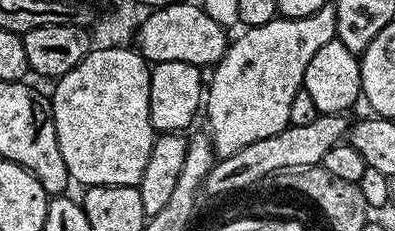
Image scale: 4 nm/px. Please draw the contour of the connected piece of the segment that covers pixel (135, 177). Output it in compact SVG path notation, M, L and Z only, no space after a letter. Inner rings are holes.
M123 47L112 50L94 50L74 67L74 71L66 71L56 81L56 90L51 95L52 114L54 115L54 127L58 135L58 151L62 151L62 159L66 162L69 178L73 182L81 181L81 186L89 185L135 185L139 186L142 179L142 171L146 167L146 159L150 159L154 130L150 119L150 75L152 74L149 62L144 60L143 55L135 48Z

